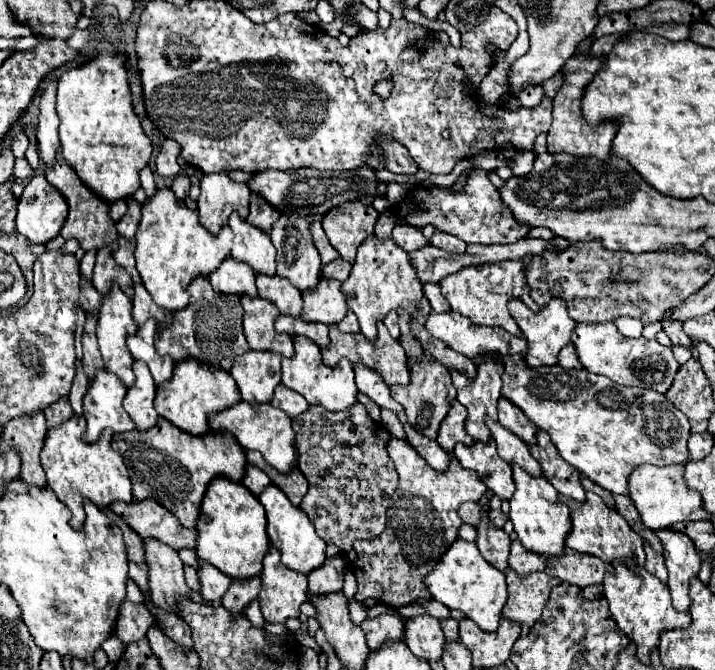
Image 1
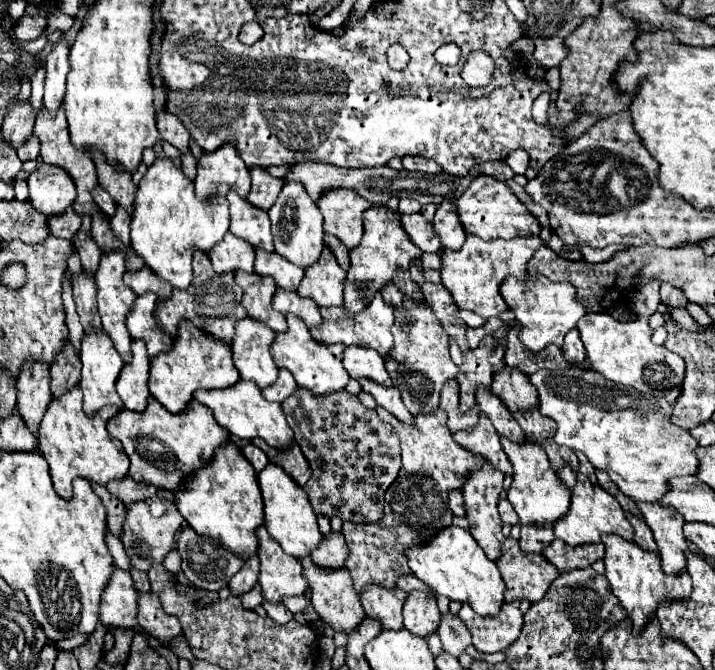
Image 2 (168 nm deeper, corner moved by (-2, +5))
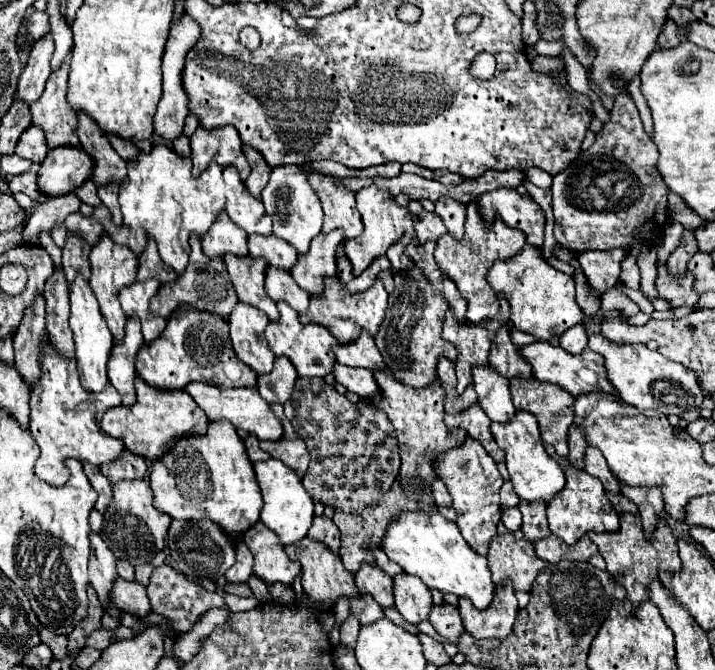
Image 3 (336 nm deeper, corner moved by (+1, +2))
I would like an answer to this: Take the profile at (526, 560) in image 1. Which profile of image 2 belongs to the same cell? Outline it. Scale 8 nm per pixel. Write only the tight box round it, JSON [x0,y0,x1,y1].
[518,527,554,553]

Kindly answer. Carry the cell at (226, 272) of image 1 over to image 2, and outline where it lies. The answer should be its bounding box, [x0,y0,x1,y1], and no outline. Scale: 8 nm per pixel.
[208,233,254,273]

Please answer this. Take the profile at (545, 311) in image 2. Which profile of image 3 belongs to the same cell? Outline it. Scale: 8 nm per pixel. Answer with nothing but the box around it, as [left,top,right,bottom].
[487,244,583,340]

